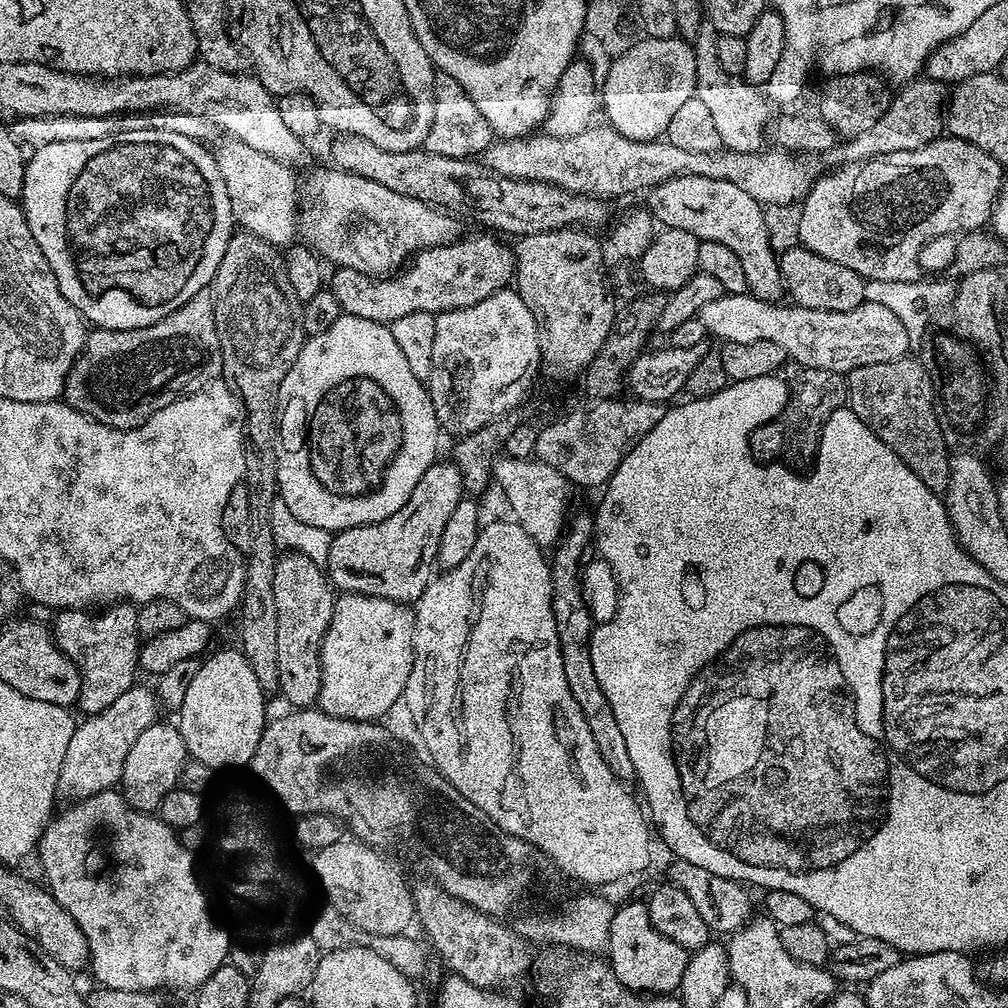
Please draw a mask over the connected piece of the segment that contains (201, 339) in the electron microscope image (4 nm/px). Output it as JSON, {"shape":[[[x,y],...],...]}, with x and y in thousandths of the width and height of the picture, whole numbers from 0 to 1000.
{"shape":[[[209,285],[157,319],[129,327],[92,324],[63,380],[63,396],[110,425],[136,425],[178,393],[204,383],[221,370]]]}

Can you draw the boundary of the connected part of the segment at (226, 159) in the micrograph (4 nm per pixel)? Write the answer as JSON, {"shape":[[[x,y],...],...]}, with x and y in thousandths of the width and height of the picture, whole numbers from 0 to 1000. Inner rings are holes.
{"shape":[[[222,137],[212,147],[212,154],[216,169],[224,181],[231,219],[241,229],[250,230],[271,244],[289,243],[296,230],[296,206],[292,201],[296,179],[294,183],[289,169],[286,168],[289,166],[281,159],[273,159],[249,145],[244,145],[244,141],[229,137]]]}

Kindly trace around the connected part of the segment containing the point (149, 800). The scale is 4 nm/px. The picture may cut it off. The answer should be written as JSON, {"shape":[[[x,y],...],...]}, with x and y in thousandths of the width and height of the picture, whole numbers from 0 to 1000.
{"shape":[[[156,716],[141,724],[141,728],[133,732],[133,740],[129,740],[129,748],[125,748],[125,760],[121,760],[117,782],[124,797],[136,806],[154,807],[161,792],[165,792],[165,788],[169,788],[169,784],[180,777],[179,765],[188,754],[185,736],[174,717]]]}

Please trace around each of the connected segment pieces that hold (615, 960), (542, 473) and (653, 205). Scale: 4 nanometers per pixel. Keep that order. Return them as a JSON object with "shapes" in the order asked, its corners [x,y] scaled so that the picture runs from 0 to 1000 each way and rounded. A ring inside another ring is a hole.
{"shapes":[[[[638,892],[627,893],[624,897],[614,898],[611,901],[609,911],[605,915],[601,952],[607,957],[607,964],[613,970],[613,974],[617,974],[617,978],[636,986],[670,985],[674,981],[677,966],[681,966],[684,947],[684,941],[673,938],[673,935],[661,931],[661,927],[649,923],[649,919],[645,915],[643,898]]],[[[500,450],[488,461],[491,479],[496,479],[500,492],[508,503],[511,517],[522,530],[528,532],[528,537],[544,546],[560,531],[562,517],[564,515],[563,486],[565,479],[554,466],[545,460],[538,460],[531,454],[517,454],[507,450]]],[[[674,175],[651,184],[642,194],[642,209],[659,226],[685,228],[685,232],[691,234],[694,239],[716,240],[716,244],[728,248],[728,252],[732,252],[732,260],[736,260],[736,269],[740,271],[742,290],[748,296],[770,300],[779,293],[772,250],[766,247],[762,222],[758,219],[759,207],[748,196],[744,196],[740,188],[716,177]]]]}

